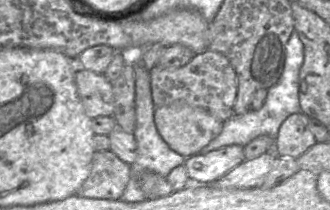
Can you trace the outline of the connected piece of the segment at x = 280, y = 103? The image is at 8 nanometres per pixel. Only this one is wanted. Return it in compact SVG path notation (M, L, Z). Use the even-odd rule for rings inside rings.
M294 30L286 45L286 56L283 73L279 81L268 89L266 100L259 110L249 109L241 115L233 114L223 124L221 133L207 146L202 148L199 154L205 154L212 150L228 145L245 146L260 135L268 135L276 138L282 123L292 114L300 112L299 102L299 72L304 61L304 46L298 33Z

